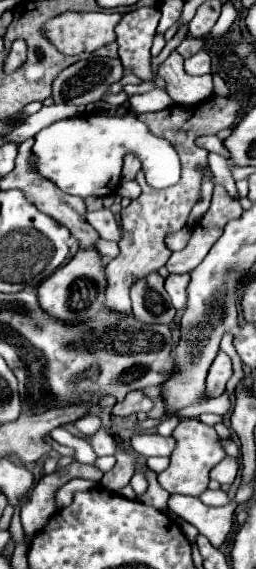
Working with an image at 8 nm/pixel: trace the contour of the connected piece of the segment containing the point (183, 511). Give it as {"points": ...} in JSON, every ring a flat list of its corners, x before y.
{"points":[[171,495,169,511,195,525,199,533,203,533,209,539,209,543,213,543,215,547,221,547,233,527,235,505,231,501,229,505,223,505,223,507,209,507,209,505,203,505,199,497]]}

